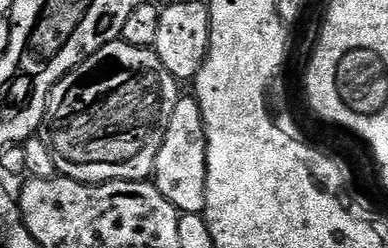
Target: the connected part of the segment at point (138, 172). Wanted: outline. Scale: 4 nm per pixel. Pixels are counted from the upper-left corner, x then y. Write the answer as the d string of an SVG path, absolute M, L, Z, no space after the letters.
M115 41L96 49L78 67L72 68L50 91L46 116L42 118L40 137L56 161L58 175L81 183L110 183L114 179L146 181L154 174L154 162L160 153L172 109L180 98L179 80L158 60L149 47L137 47Z

